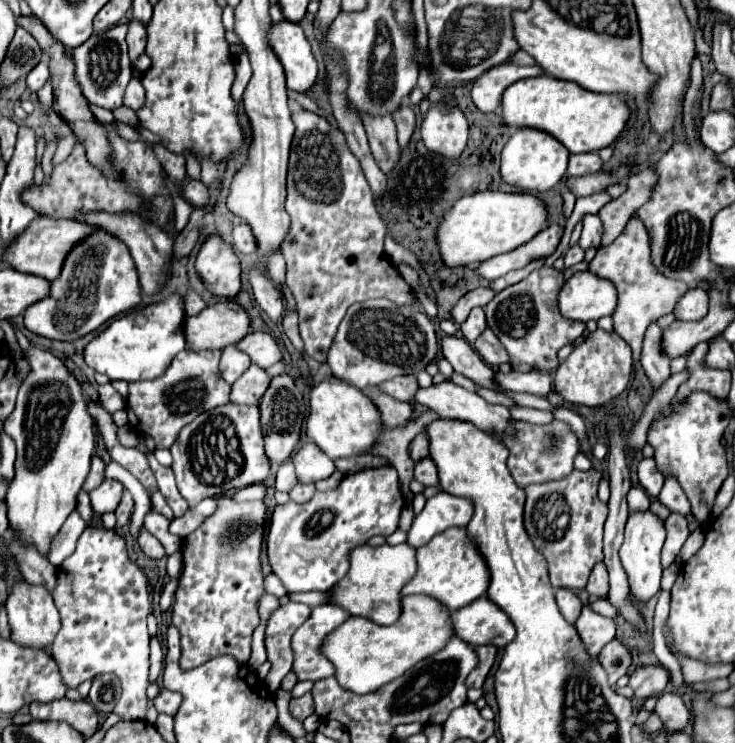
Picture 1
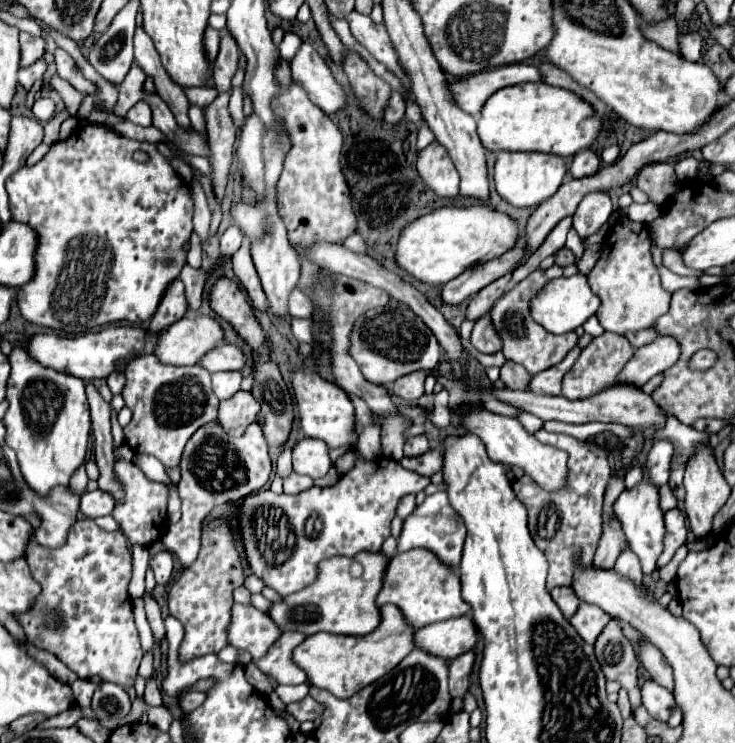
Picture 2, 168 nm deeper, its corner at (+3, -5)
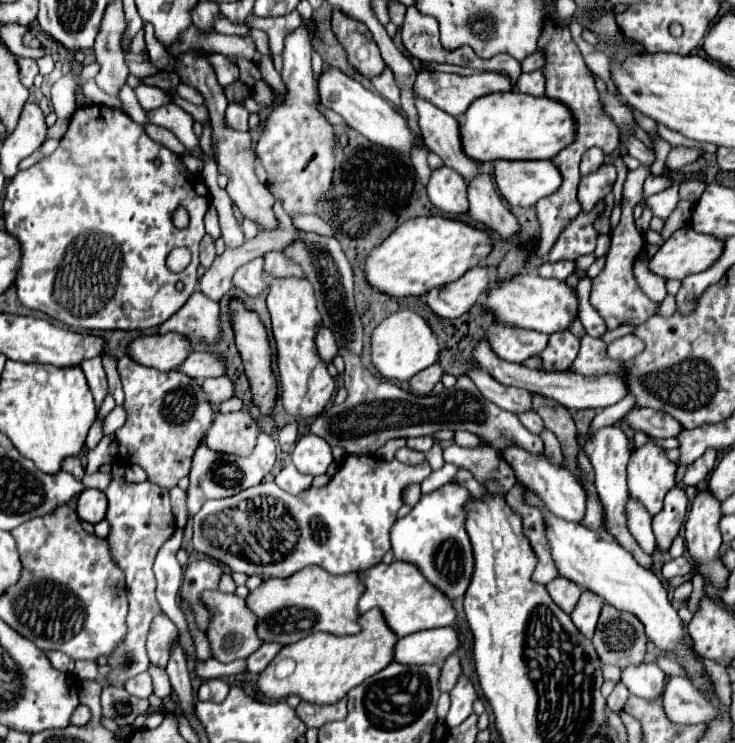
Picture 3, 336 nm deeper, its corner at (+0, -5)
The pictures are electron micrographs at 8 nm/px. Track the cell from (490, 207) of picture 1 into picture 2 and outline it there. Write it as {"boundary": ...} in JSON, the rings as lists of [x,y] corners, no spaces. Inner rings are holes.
{"boundary":[[[483,204],[469,208],[449,206],[421,216],[405,226],[397,240],[395,262],[415,280],[443,286],[449,280],[457,278],[469,266],[505,254],[505,250],[515,246],[517,238],[517,222],[507,214],[495,212],[493,208]]]}

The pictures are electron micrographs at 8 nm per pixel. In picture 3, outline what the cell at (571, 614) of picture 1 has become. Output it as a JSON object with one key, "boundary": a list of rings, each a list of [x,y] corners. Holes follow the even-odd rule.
{"boundary":[[[556,578],[552,580],[550,584],[546,584],[552,600],[566,612],[570,614],[574,608],[576,608],[576,602],[580,600],[580,594],[582,594],[582,588],[576,586],[574,582],[568,582],[568,578]]]}

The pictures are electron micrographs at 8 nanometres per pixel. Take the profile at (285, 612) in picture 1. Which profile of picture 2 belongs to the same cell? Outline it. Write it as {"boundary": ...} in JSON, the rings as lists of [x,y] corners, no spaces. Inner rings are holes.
{"boundary":[[[233,604],[231,608],[231,622],[227,626],[227,640],[229,646],[247,650],[253,660],[261,658],[265,650],[281,636],[281,630],[277,630],[275,622],[263,612],[259,612],[253,606]]]}

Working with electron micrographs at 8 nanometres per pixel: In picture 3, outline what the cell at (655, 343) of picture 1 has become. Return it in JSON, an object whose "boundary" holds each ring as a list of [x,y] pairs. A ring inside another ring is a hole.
{"boundary":[[[708,450],[708,454],[702,454],[696,462],[688,464],[686,474],[682,478],[684,486],[696,486],[698,482],[702,482],[706,474],[714,468],[714,460],[716,460],[716,450]]]}

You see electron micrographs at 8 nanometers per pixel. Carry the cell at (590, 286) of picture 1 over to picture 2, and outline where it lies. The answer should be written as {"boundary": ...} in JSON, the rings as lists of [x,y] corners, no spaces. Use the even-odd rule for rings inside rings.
{"boundary":[[[575,274],[571,278],[561,276],[547,282],[529,302],[533,320],[551,334],[565,334],[583,326],[583,322],[597,312],[597,306],[599,306],[599,298],[589,290],[587,276],[583,274]]]}

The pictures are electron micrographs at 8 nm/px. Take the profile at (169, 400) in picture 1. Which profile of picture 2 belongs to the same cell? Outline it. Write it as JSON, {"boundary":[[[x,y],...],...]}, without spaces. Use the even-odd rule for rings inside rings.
{"boundary":[[[141,354],[135,356],[125,370],[127,384],[121,392],[125,406],[133,412],[131,422],[125,426],[125,444],[135,452],[135,454],[151,454],[163,462],[165,468],[177,468],[183,448],[191,434],[199,430],[199,426],[205,426],[207,422],[213,422],[217,418],[217,406],[219,400],[211,390],[211,376],[207,370],[201,370],[201,366],[189,366],[189,368],[179,368],[179,366],[165,366],[159,364],[153,354]]]}

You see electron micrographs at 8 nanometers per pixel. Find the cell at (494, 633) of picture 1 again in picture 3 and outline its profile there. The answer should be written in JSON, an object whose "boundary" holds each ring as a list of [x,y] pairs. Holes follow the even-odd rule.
{"boundary":[[[454,626],[422,630],[410,636],[404,636],[396,644],[394,660],[400,664],[444,664],[444,658],[458,650],[460,638]]]}

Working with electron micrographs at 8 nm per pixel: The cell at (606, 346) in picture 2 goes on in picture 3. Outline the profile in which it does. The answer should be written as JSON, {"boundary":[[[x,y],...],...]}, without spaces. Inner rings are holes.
{"boundary":[[[632,334],[628,336],[622,336],[618,340],[614,340],[612,344],[608,344],[606,348],[606,354],[608,358],[612,360],[618,360],[618,362],[628,362],[632,360],[636,354],[640,354],[644,350],[644,342]]]}

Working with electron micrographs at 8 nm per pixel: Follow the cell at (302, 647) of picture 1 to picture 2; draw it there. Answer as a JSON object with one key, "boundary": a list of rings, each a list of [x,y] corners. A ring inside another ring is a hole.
{"boundary":[[[283,632],[277,642],[267,650],[267,654],[259,660],[253,660],[255,666],[277,680],[277,684],[301,684],[305,682],[305,672],[299,670],[291,660],[291,650],[305,640],[303,634]]]}

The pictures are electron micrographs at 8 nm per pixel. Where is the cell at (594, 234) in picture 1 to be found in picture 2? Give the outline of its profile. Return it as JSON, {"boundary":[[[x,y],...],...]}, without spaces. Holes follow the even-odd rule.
{"boundary":[[[591,192],[585,194],[585,198],[579,202],[575,214],[573,214],[573,228],[581,238],[587,238],[595,234],[611,216],[615,210],[613,200],[609,192]]]}

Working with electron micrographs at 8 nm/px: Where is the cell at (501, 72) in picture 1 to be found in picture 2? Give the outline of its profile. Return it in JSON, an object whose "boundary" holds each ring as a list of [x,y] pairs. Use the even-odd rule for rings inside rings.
{"boundary":[[[529,64],[501,66],[497,70],[483,70],[481,74],[453,78],[449,80],[449,92],[463,112],[477,116],[493,92],[523,82],[543,82],[543,72]]]}

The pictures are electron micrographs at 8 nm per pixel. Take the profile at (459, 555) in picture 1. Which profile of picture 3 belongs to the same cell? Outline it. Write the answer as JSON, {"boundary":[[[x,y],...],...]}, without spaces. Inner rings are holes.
{"boundary":[[[394,560],[392,564],[376,564],[368,568],[360,578],[366,584],[366,592],[358,602],[358,610],[364,614],[370,608],[380,608],[388,626],[400,638],[428,628],[450,626],[456,620],[452,600],[446,594],[442,594],[442,590],[436,590],[436,586],[432,586],[424,578],[424,574],[420,574],[420,568],[412,562]]]}

